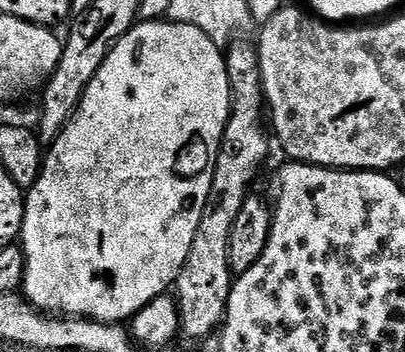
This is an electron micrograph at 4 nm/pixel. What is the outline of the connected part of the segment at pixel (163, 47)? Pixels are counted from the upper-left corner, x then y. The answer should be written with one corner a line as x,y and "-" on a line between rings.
154,17
148,21
138,22
130,29
129,32
118,41
111,49
111,53
103,61
103,65
99,69
99,73
95,73
95,77
91,81
91,85
87,85
87,89
83,93
83,97
77,106
77,112
69,118
69,123
59,133
59,137
48,148
47,154
44,156
41,165
41,176
35,181
35,185
25,195
25,216
23,217
23,225
21,226
21,238
19,246
25,252
25,282
23,284
24,298
28,299
38,311
42,313
52,313
57,317
80,317
83,319
91,319
94,323
111,323
114,325
124,324
126,321
132,320
135,313
139,313
139,309
143,309
143,305
147,305
147,301
155,301
155,297
166,294
176,284
179,273
183,269
183,265
187,261
187,253
191,253
191,241
195,241
195,233
199,229
199,221
203,217
203,209
207,205
207,197
211,193
211,181
215,173
215,165
217,164
217,154
221,148
223,141
223,133
225,126
229,120
229,110
233,104
233,94
231,93
231,85
227,77
227,65
225,64
225,56
222,48
219,48
211,41
211,37
207,37
207,33
203,33
203,29
195,29
195,25
183,25
182,23
174,23
168,18

